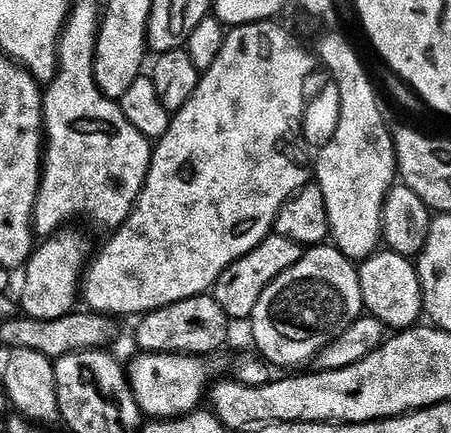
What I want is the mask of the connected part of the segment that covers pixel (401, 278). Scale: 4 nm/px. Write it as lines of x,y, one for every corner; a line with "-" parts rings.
375,251
358,265
358,278
365,312
380,319
390,331
413,329
423,320
422,288
418,278
417,264
398,253

